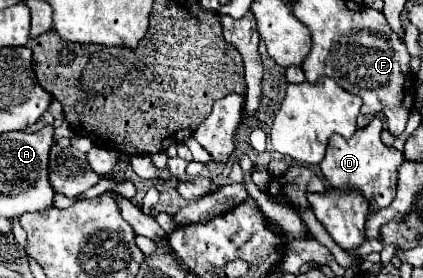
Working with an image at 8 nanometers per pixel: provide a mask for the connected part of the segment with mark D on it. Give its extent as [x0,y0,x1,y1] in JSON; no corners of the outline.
[321,117,403,207]

